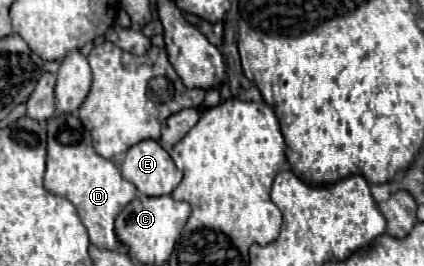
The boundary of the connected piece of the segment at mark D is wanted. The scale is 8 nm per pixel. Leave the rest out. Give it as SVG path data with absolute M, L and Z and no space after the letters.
M56 113L46 121L46 135L48 157L44 187L54 195L66 197L76 207L92 245L96 245L98 249L116 249L120 241L114 233L114 219L122 211L122 207L126 207L126 203L134 199L136 187L120 175L118 167L112 161L94 153L92 137L76 115Z

